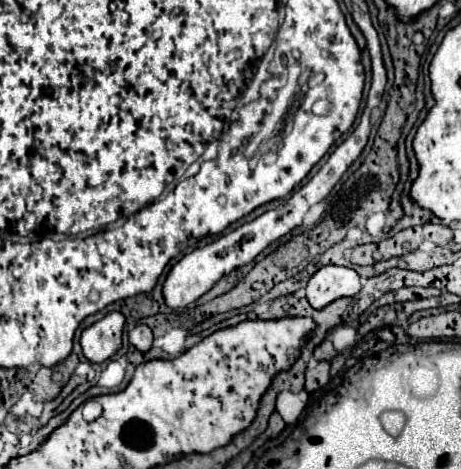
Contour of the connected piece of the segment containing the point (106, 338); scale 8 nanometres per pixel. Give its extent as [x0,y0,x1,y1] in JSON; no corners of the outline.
[80,311,125,363]

